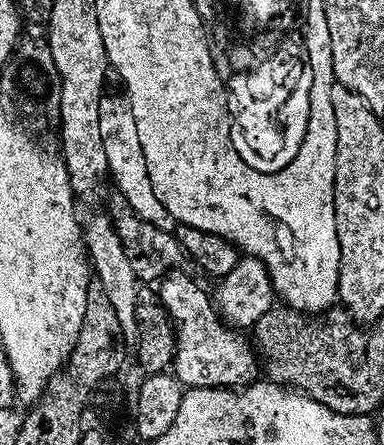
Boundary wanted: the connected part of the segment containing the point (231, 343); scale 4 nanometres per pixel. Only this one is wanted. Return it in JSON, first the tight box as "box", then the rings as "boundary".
{"box":[157,271,261,389],"boundary":[[[171,271],[157,285],[161,303],[175,323],[173,376],[187,389],[234,389],[252,384],[261,373],[252,342],[225,324],[212,294],[183,272],[187,271]]]}

